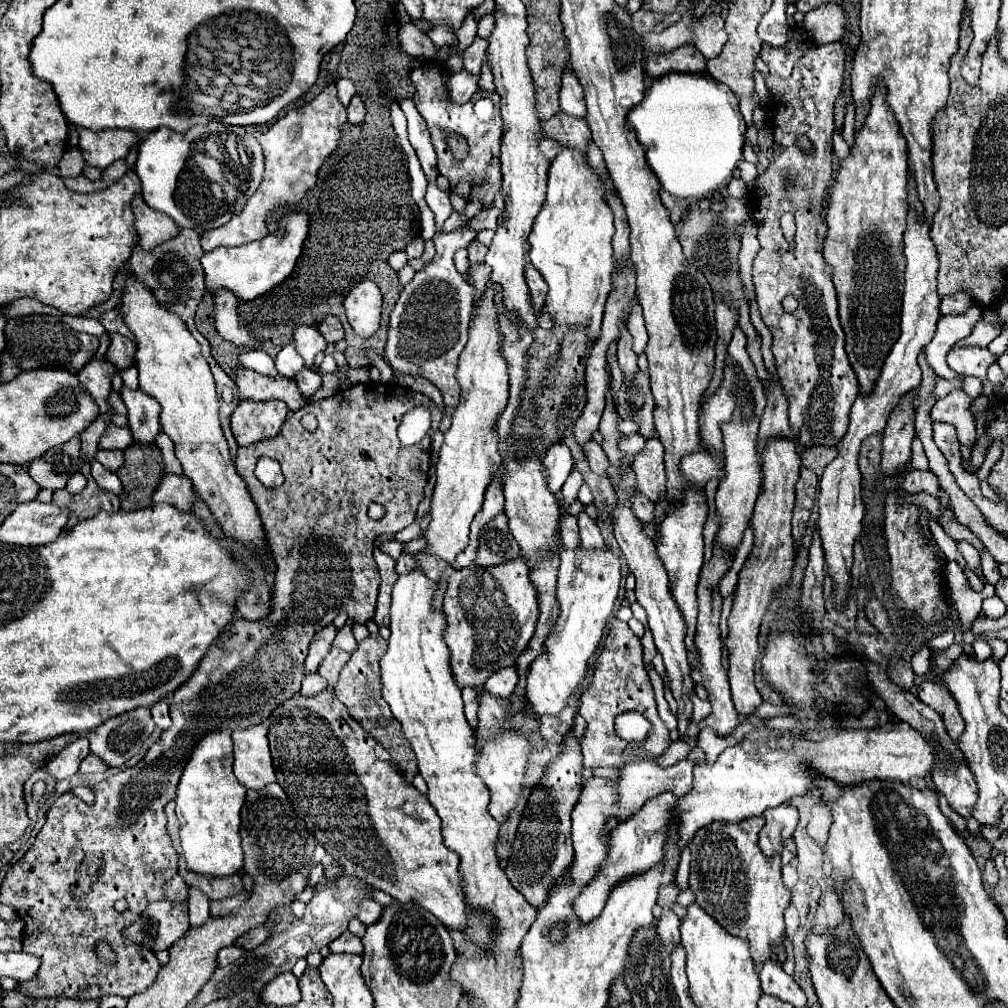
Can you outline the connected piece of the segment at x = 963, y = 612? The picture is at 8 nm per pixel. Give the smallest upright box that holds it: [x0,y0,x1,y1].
[945,560,995,630]

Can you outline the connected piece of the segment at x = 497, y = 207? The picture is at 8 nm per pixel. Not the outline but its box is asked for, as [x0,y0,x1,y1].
[461,190,505,230]

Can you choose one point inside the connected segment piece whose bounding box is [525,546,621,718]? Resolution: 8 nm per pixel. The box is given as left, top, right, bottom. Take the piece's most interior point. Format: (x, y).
(588, 582)

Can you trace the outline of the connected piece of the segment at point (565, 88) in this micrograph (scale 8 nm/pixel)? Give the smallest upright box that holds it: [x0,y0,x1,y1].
[561,72,587,118]

